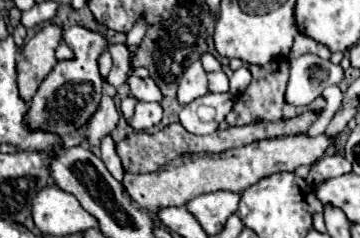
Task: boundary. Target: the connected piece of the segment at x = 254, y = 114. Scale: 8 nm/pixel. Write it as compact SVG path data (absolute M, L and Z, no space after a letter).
M275 60L275 62L269 62L265 66L249 66L251 74L253 74L253 80L249 84L249 88L239 94L235 98L235 106L231 108L231 112L227 114L225 122L229 126L247 126L247 124L253 124L253 122L275 122L275 120L289 120L289 118L295 118L299 116L301 112L305 110L315 110L315 114L319 114L325 106L323 98L317 98L313 100L311 104L307 106L291 106L287 100L285 100L285 90L287 90L287 78L289 78L289 62L287 60Z

